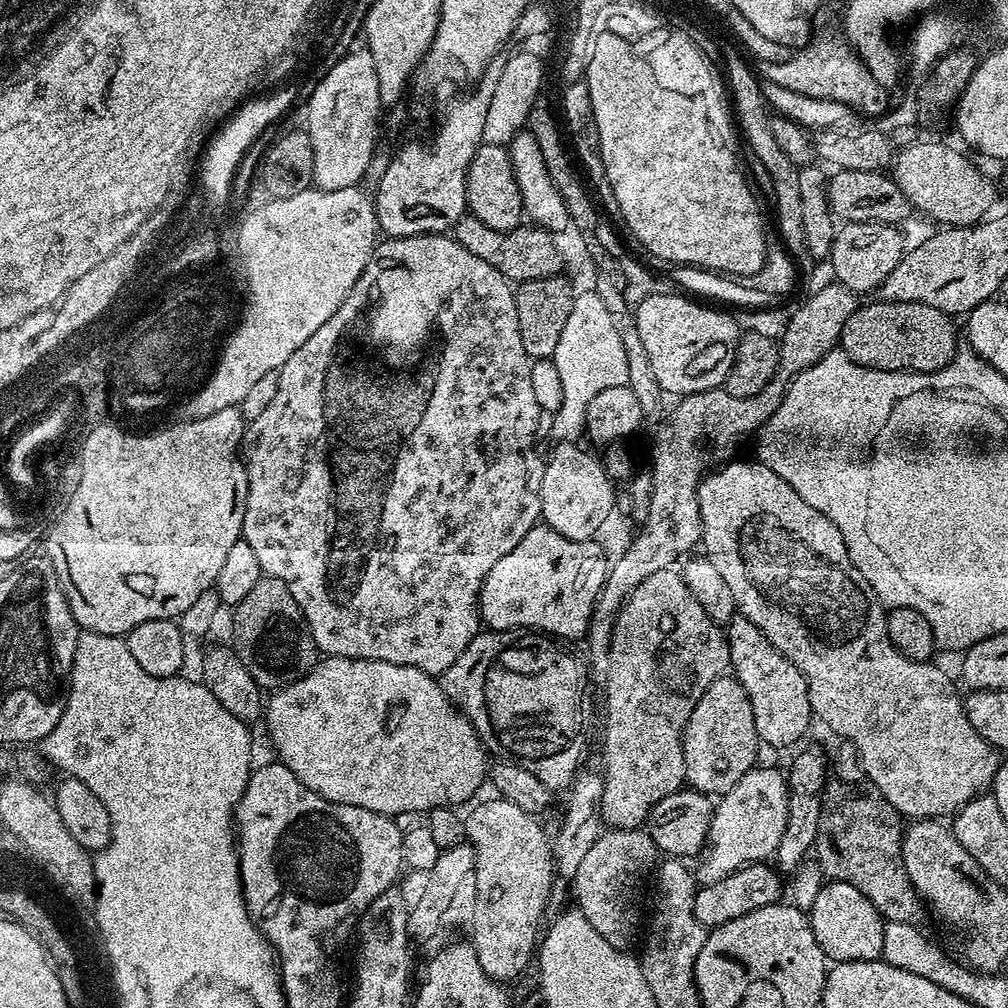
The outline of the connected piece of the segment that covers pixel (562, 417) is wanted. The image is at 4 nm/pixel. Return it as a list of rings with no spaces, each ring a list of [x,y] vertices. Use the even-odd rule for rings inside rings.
[[[596,292],[579,293],[576,296],[574,306],[570,310],[570,318],[566,318],[566,326],[562,329],[562,335],[558,337],[558,350],[554,350],[554,354],[550,357],[552,364],[558,370],[558,378],[562,378],[562,406],[557,412],[551,413],[550,420],[552,420],[552,436],[553,441],[556,442],[576,442],[585,435],[586,432],[586,410],[590,406],[590,402],[594,402],[597,394],[602,394],[602,390],[614,390],[614,386],[625,386],[629,383],[628,380],[628,352],[624,349],[624,340],[620,337],[620,332],[616,329],[616,324],[612,321],[612,316],[608,313],[608,308],[604,305],[604,300]]]

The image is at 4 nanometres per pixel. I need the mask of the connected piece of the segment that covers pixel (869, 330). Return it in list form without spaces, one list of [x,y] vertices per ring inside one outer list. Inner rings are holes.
[[[873,300],[873,304],[861,303],[857,306],[854,314],[846,318],[846,326],[842,326],[839,347],[854,363],[883,372],[937,372],[955,358],[958,351],[956,328],[952,325],[953,317],[949,313],[934,310],[934,306],[926,306],[922,302]]]

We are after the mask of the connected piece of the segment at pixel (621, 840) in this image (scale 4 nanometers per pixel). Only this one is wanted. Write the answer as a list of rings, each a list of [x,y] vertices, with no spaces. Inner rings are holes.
[[[608,828],[593,839],[590,850],[572,879],[578,910],[615,949],[631,949],[640,922],[638,890],[650,868],[655,867],[656,857],[657,848],[647,831],[640,828]]]

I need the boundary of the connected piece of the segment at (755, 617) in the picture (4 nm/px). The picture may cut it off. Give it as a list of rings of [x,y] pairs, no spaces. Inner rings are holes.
[[[733,459],[715,470],[709,471],[703,477],[698,486],[698,506],[702,514],[704,523],[704,535],[702,537],[702,548],[710,562],[714,562],[716,569],[722,573],[722,578],[726,586],[730,586],[730,594],[734,594],[739,615],[750,618],[766,638],[775,646],[782,655],[790,658],[798,670],[806,678],[806,686],[810,694],[810,706],[812,715],[817,721],[820,720],[832,732],[837,732],[840,740],[848,740],[858,750],[860,761],[864,767],[865,777],[876,789],[894,806],[901,817],[915,818],[916,820],[926,820],[929,818],[951,817],[960,811],[960,807],[966,802],[970,802],[976,796],[987,793],[993,787],[996,779],[996,772],[1000,768],[1001,757],[997,749],[993,748],[979,736],[970,722],[967,720],[966,710],[964,709],[964,700],[952,693],[952,688],[948,685],[950,676],[943,673],[935,662],[914,661],[904,657],[895,646],[890,642],[887,633],[887,618],[885,605],[874,594],[870,582],[858,574],[858,566],[850,562],[846,542],[842,542],[842,534],[830,518],[823,516],[814,506],[802,502],[798,494],[774,470],[770,470],[766,465],[757,462],[755,459],[740,460]]]

